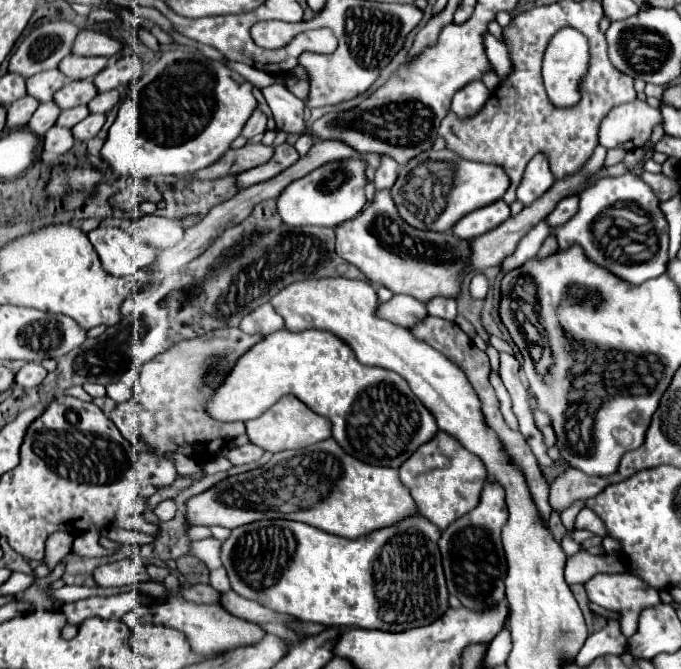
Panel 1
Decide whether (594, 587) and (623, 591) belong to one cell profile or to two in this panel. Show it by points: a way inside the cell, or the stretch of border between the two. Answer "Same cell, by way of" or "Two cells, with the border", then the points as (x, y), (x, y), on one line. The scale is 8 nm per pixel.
Same cell, by way of (621, 580)

